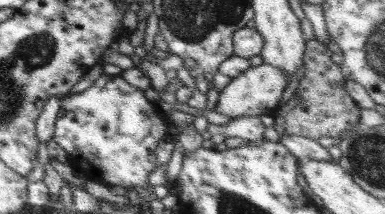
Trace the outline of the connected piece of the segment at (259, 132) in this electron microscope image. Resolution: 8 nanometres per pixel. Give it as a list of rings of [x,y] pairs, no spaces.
[[[245,115],[231,119],[226,125],[215,125],[209,123],[207,127],[206,136],[214,134],[223,134],[225,138],[239,137],[246,138],[254,142],[263,138],[266,126],[261,122],[260,115]]]

